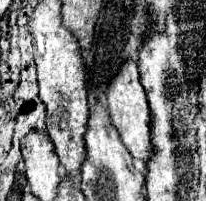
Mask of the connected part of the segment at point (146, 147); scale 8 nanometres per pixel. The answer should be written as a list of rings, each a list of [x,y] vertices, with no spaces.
[[[128,60],[120,68],[120,72],[112,80],[110,88],[106,90],[106,98],[108,98],[108,110],[110,110],[112,124],[118,128],[124,146],[128,148],[132,158],[142,160],[146,164],[150,160],[150,154],[154,154],[154,146],[150,142],[152,118],[150,118],[150,106],[146,102],[146,92],[142,90],[142,84],[140,84],[140,78],[138,78],[138,66],[136,66],[134,60]]]

